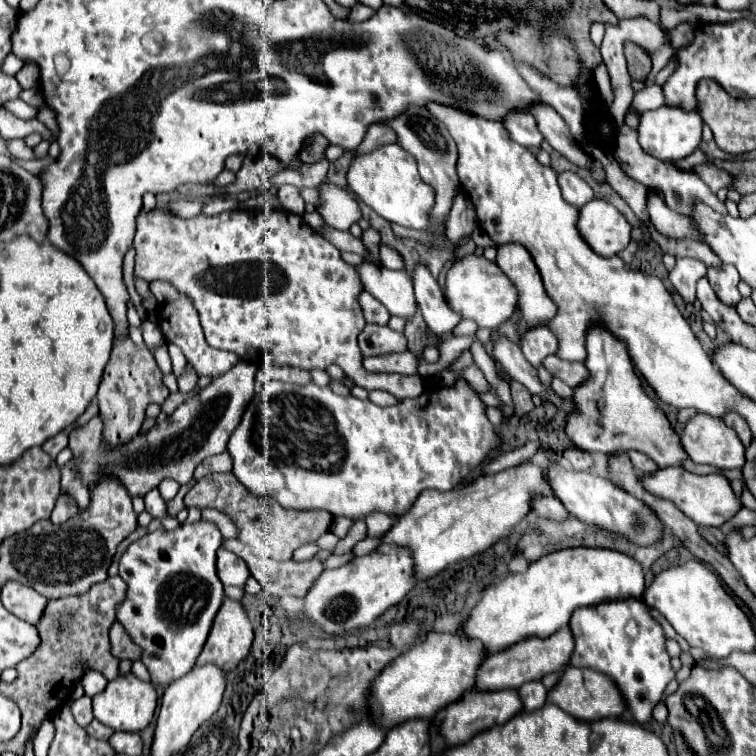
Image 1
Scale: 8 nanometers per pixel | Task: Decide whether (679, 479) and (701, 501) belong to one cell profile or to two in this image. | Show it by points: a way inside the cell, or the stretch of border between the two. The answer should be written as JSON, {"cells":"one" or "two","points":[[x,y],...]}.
{"cells":"one","points":[[689,493]]}

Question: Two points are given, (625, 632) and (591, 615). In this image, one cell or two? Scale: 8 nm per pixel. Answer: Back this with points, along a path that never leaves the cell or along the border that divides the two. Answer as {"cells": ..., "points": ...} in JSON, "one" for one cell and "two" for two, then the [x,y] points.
{"cells":"one","points":[[612,637]]}

